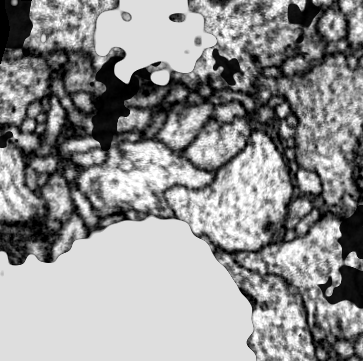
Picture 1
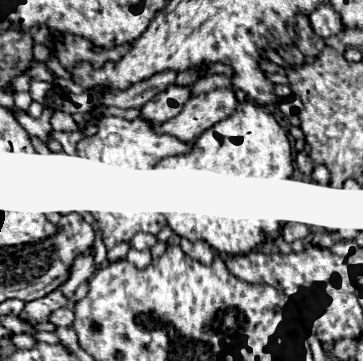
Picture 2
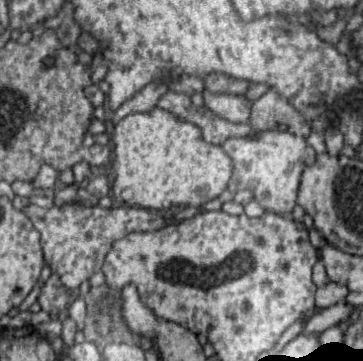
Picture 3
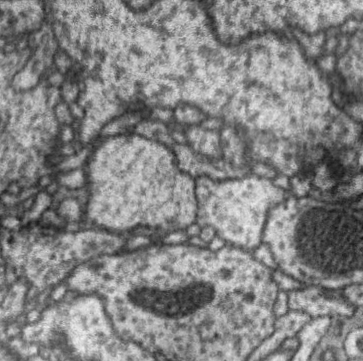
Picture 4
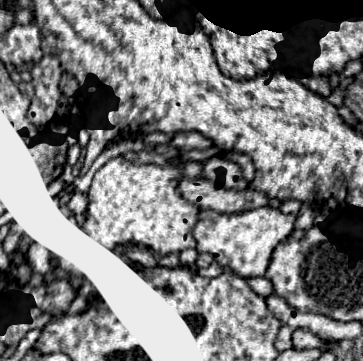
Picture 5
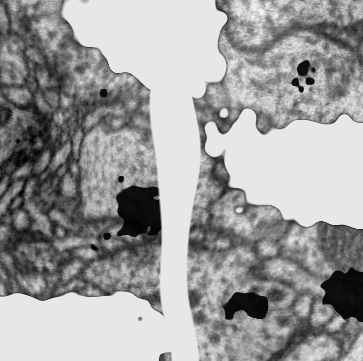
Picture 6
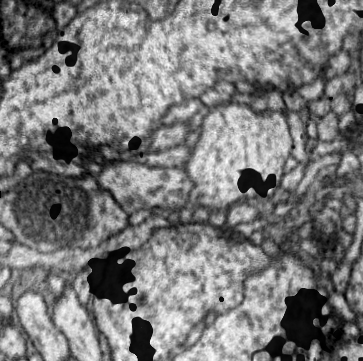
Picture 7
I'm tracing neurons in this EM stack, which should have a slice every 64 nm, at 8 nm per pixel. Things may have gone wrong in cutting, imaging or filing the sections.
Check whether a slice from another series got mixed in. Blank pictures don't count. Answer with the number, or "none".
none

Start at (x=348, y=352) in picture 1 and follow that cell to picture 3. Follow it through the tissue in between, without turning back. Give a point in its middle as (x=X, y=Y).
(x=53, y=298)

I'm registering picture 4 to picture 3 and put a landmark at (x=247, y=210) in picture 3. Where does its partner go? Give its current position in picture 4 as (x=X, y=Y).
(x=214, y=244)

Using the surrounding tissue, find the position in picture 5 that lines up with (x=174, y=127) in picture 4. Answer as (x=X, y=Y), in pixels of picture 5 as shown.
(x=173, y=153)

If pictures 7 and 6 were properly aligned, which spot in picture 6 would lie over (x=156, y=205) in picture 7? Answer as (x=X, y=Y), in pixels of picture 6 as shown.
(x=243, y=232)

